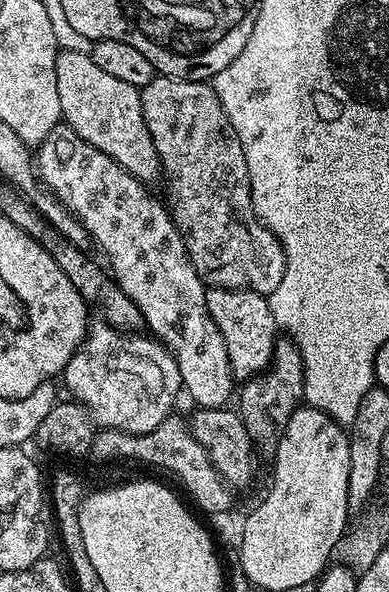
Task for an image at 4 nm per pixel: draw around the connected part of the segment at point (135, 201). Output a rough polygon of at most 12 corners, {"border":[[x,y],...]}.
{"border":[[63,123],[38,177],[108,256],[193,406],[234,397],[163,200]]}

